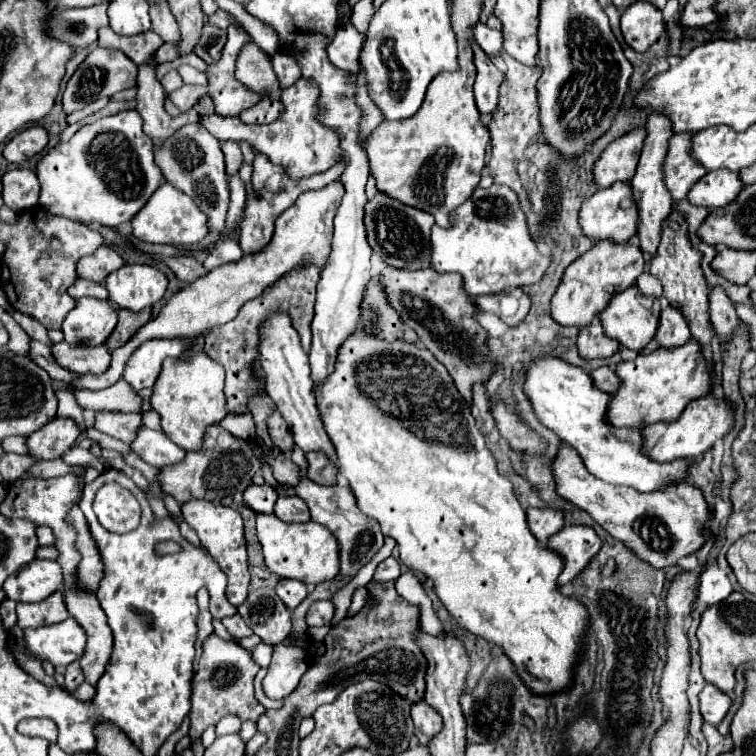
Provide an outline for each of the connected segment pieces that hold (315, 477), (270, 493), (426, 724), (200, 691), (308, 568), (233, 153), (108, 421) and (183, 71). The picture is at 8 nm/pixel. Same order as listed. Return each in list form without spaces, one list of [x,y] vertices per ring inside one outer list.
[[[306,453],[306,461],[308,461],[308,471],[306,477],[318,485],[334,485],[336,483],[336,473],[338,467],[334,463],[330,463],[328,457],[320,455],[320,453]]]
[[[250,485],[244,491],[244,503],[256,513],[272,513],[278,493],[270,485]]]
[[[424,699],[412,705],[412,721],[414,735],[420,739],[420,745],[428,745],[428,741],[442,729],[442,719],[436,709],[432,709]]]
[[[212,633],[204,641],[202,649],[204,649],[204,653],[200,659],[200,667],[198,667],[198,673],[192,683],[190,739],[202,735],[202,731],[208,725],[216,725],[224,715],[232,713],[232,715],[238,715],[242,721],[246,721],[246,719],[256,721],[266,711],[254,697],[252,681],[260,667],[258,667],[258,663],[254,663],[250,651],[242,649],[234,641],[226,641],[226,639],[218,637],[216,633]]]
[[[258,515],[256,531],[266,567],[278,577],[298,579],[310,585],[332,581],[338,575],[338,543],[334,543],[334,535],[330,535],[320,523],[284,523],[276,515]]]
[[[228,141],[226,145],[222,145],[222,151],[226,155],[226,173],[228,173],[228,181],[230,181],[230,177],[234,173],[238,173],[242,167],[242,151],[236,141]]]
[[[98,411],[94,427],[114,439],[124,443],[134,441],[134,431],[142,425],[140,413],[120,413],[120,411]]]
[[[190,65],[178,67],[178,73],[180,73],[180,77],[182,77],[184,83],[194,83],[194,85],[204,85],[206,83],[206,75],[200,73],[198,69],[190,67]]]

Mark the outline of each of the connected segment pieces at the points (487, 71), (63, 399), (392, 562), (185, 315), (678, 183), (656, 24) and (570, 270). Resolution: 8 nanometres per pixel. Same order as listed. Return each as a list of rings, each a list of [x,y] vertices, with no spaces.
[[[470,41],[470,47],[474,51],[474,65],[478,69],[476,83],[474,83],[474,99],[480,113],[492,115],[498,105],[498,87],[504,79],[504,75],[498,71],[498,67],[488,59],[488,55],[478,47],[476,41]]]
[[[64,389],[64,391],[58,391],[58,417],[64,417],[64,419],[72,419],[78,423],[80,431],[84,433],[86,431],[86,423],[84,423],[84,409],[76,403],[74,399],[74,393],[70,389]]]
[[[390,556],[378,565],[373,580],[377,582],[396,580],[400,574],[400,563]]]
[[[330,183],[324,189],[318,191],[306,191],[302,193],[292,207],[288,207],[278,219],[272,241],[258,253],[246,253],[234,263],[226,263],[222,267],[216,267],[208,271],[208,275],[196,279],[194,283],[186,285],[182,291],[178,291],[162,309],[160,313],[148,321],[132,339],[130,343],[118,347],[112,351],[112,363],[102,375],[80,375],[72,381],[72,389],[88,389],[98,391],[104,387],[110,387],[122,377],[124,365],[130,359],[130,355],[150,339],[188,339],[194,341],[200,335],[206,335],[212,327],[224,325],[232,321],[240,307],[246,301],[256,299],[262,295],[270,285],[274,285],[278,279],[282,279],[292,269],[298,269],[300,265],[314,265],[318,269],[324,269],[330,257],[332,249],[332,219],[340,207],[342,201],[342,183]]]
[[[672,135],[664,159],[664,183],[674,201],[682,201],[688,189],[706,175],[698,163],[686,159],[686,143],[690,143],[690,135]]]
[[[636,1],[622,13],[620,29],[626,45],[630,45],[638,53],[644,53],[664,33],[664,23],[656,7]]]
[[[596,243],[590,251],[586,251],[566,267],[562,283],[552,295],[550,317],[560,325],[574,325],[578,329],[588,327],[594,321],[594,315],[598,315],[598,311],[606,307],[612,295],[636,283],[636,277],[642,273],[642,269],[644,269],[644,255],[636,247],[636,243],[620,243],[620,245]]]

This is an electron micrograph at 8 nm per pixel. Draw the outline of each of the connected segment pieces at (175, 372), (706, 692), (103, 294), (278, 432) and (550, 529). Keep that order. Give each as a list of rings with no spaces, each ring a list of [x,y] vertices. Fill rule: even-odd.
[[[192,349],[186,357],[166,359],[154,393],[150,397],[152,409],[162,419],[164,433],[184,451],[198,451],[202,447],[202,435],[208,425],[220,423],[226,411],[224,395],[224,367],[210,359],[204,349]]]
[[[710,683],[700,691],[698,699],[700,699],[700,713],[702,713],[704,721],[708,721],[712,725],[718,725],[724,719],[724,715],[730,709],[730,703],[732,703],[724,691],[720,691],[718,687],[714,687]]]
[[[76,279],[72,287],[68,287],[68,295],[72,299],[82,299],[82,297],[94,297],[94,299],[108,299],[108,291],[100,283],[90,283],[86,279]]]
[[[274,411],[274,415],[268,419],[268,431],[270,431],[272,443],[274,443],[284,455],[290,455],[290,453],[292,453],[292,447],[294,447],[294,439],[292,439],[290,427],[286,425],[286,421],[280,417],[278,411]]]
[[[550,507],[540,509],[526,509],[526,519],[532,535],[544,545],[550,535],[558,533],[564,527],[562,511],[554,511]]]

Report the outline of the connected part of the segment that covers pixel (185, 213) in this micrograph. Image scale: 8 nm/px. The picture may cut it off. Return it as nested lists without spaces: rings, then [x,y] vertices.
[[[162,183],[162,187],[154,193],[154,199],[150,199],[150,203],[132,219],[132,233],[146,243],[186,247],[200,243],[208,235],[208,217],[202,215],[198,205],[188,195],[182,195],[176,187]]]

